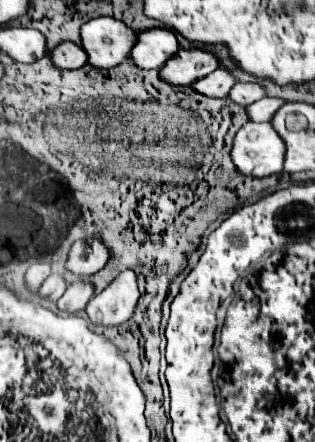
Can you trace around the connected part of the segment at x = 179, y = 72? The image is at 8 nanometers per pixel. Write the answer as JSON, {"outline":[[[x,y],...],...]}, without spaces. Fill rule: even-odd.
{"outline":[[[199,47],[193,49],[179,49],[175,57],[171,57],[159,75],[167,79],[167,83],[177,83],[177,85],[191,85],[209,73],[213,73],[219,67],[217,55]]]}

